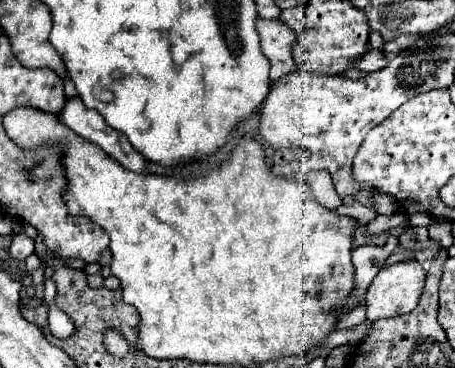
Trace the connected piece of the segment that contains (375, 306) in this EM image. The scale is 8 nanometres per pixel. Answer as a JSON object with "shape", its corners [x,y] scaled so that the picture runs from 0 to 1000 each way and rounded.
{"shape":[[[890,707],[890,712],[873,712],[859,717],[851,728],[837,728],[837,739],[820,755],[807,810],[802,810],[802,832],[807,832],[807,870],[824,875],[837,864],[859,864],[859,859],[877,859],[877,853],[899,853],[930,793],[934,777],[934,734],[916,707]]]}

